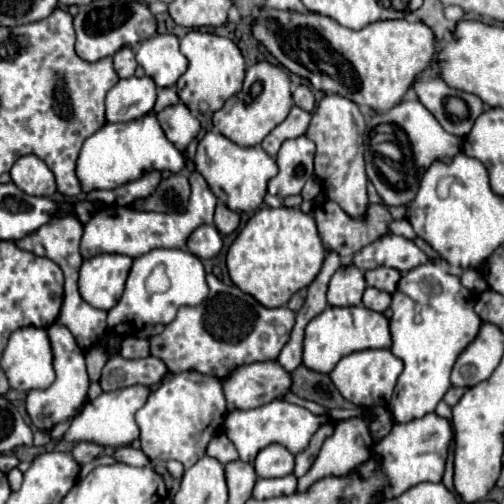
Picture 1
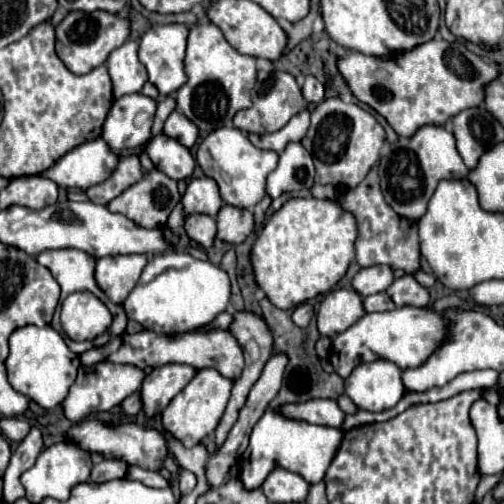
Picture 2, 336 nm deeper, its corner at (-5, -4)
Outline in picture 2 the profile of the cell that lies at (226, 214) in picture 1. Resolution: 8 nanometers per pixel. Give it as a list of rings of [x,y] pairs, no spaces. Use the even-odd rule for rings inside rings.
[[[225,204],[217,214],[217,238],[229,244],[241,244],[255,230],[251,210]]]

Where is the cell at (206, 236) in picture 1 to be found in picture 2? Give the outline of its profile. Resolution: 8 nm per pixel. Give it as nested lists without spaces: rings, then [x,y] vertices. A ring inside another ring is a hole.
[[[189,214],[185,218],[185,230],[191,240],[195,240],[201,246],[211,246],[217,234],[217,224],[207,214]]]

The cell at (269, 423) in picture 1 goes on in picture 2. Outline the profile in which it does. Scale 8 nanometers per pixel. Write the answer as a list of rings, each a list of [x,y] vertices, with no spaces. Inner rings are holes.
[[[267,410],[261,420],[253,426],[251,440],[247,450],[239,460],[239,480],[243,482],[245,490],[257,490],[263,486],[265,478],[275,468],[285,468],[303,476],[309,484],[317,484],[323,480],[339,444],[341,444],[341,430],[329,426],[315,426],[297,420],[285,420],[275,410]]]

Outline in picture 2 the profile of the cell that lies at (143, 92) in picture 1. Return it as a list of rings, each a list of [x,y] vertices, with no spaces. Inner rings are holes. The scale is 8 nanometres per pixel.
[[[129,94],[117,98],[103,124],[101,138],[113,148],[135,148],[151,138],[151,124],[155,116],[155,100],[145,94]]]

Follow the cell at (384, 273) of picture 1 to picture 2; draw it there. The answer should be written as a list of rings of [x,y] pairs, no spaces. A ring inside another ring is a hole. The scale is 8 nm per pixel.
[[[409,274],[403,278],[397,278],[389,288],[387,294],[395,302],[397,308],[401,306],[427,306],[429,304],[429,292],[417,284],[417,280]]]

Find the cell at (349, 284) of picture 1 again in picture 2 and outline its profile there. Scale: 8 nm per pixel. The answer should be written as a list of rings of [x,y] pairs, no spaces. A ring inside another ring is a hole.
[[[333,290],[321,300],[317,312],[319,334],[333,338],[335,334],[341,334],[349,326],[353,326],[363,314],[363,300],[355,290]]]

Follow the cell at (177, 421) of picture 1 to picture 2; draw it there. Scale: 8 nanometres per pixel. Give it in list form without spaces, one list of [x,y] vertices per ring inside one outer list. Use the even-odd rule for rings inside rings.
[[[203,368],[197,372],[197,376],[169,402],[169,406],[163,410],[163,428],[173,432],[177,440],[185,448],[193,448],[195,444],[201,444],[203,438],[207,438],[219,424],[219,418],[225,412],[225,404],[229,400],[233,388],[233,380],[221,376],[215,368]]]

